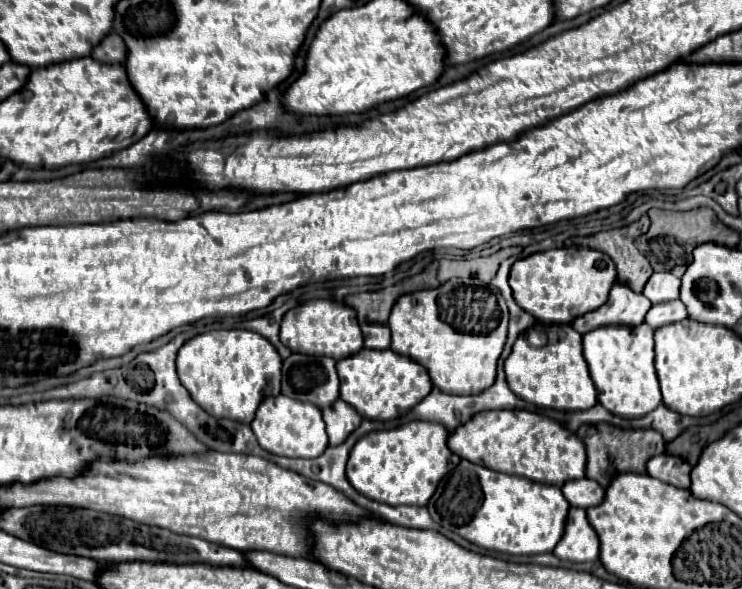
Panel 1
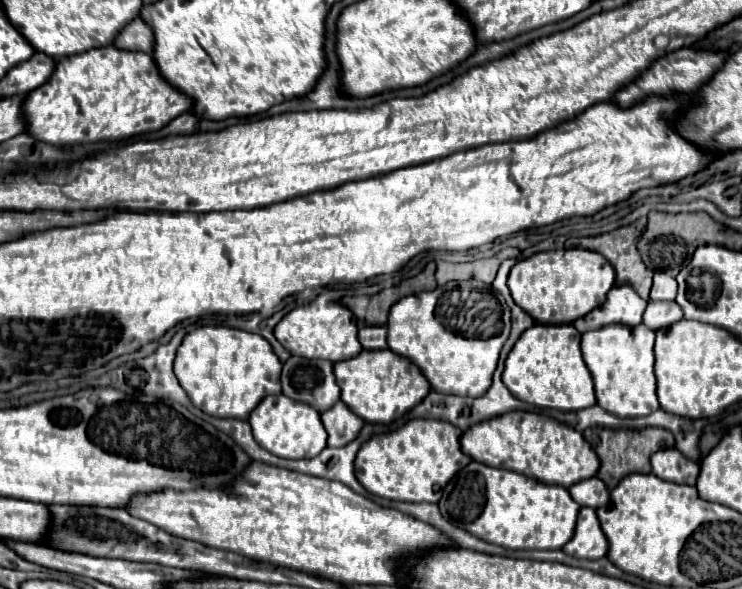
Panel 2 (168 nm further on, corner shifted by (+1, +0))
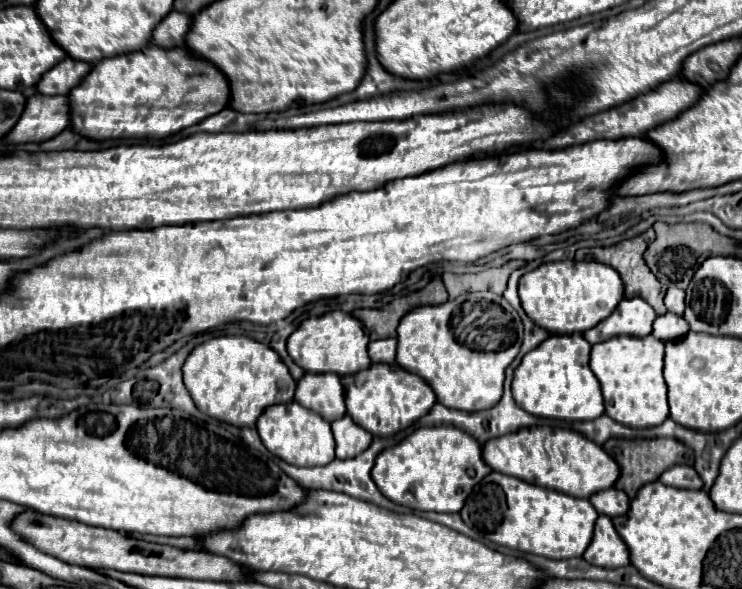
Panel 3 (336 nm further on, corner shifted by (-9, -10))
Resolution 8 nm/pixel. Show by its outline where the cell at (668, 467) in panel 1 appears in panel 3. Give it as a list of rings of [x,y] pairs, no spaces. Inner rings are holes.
[[[672,466],[662,476],[660,482],[674,488],[686,488],[686,490],[700,490],[704,488],[702,478],[692,466]]]

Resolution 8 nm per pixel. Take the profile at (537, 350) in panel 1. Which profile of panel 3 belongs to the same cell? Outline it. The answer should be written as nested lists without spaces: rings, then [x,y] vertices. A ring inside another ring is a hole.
[[[582,334],[550,336],[540,346],[524,354],[514,372],[514,400],[530,414],[560,420],[594,420],[604,414],[604,402],[598,378],[588,366],[590,344]]]

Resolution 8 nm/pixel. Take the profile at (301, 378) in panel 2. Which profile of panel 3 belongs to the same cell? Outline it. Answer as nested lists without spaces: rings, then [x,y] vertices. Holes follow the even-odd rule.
[[[306,372],[296,384],[294,400],[304,408],[318,412],[328,422],[346,414],[344,388],[336,374]]]

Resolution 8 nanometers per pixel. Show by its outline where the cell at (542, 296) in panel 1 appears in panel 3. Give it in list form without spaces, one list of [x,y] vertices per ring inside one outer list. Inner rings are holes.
[[[548,262],[524,274],[518,284],[524,312],[550,334],[582,334],[610,316],[622,300],[620,274],[600,262]]]

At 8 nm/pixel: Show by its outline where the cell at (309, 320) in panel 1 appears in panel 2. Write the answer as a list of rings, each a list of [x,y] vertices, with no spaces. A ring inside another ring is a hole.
[[[322,296],[286,314],[274,328],[274,334],[278,342],[292,356],[302,356],[302,358],[324,358],[330,362],[340,362],[340,360],[354,358],[362,350],[358,342],[358,328],[356,328],[354,314],[340,302],[330,302]]]

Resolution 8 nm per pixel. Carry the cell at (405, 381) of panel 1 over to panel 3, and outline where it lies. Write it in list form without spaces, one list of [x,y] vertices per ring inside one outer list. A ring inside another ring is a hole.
[[[396,362],[372,364],[362,372],[342,376],[342,386],[346,394],[348,416],[352,416],[352,420],[356,420],[356,424],[360,424],[364,430],[372,432],[372,436],[380,438],[408,428],[412,422],[422,418],[432,408],[432,404],[436,404],[436,396],[430,384],[424,378],[404,370]]]

